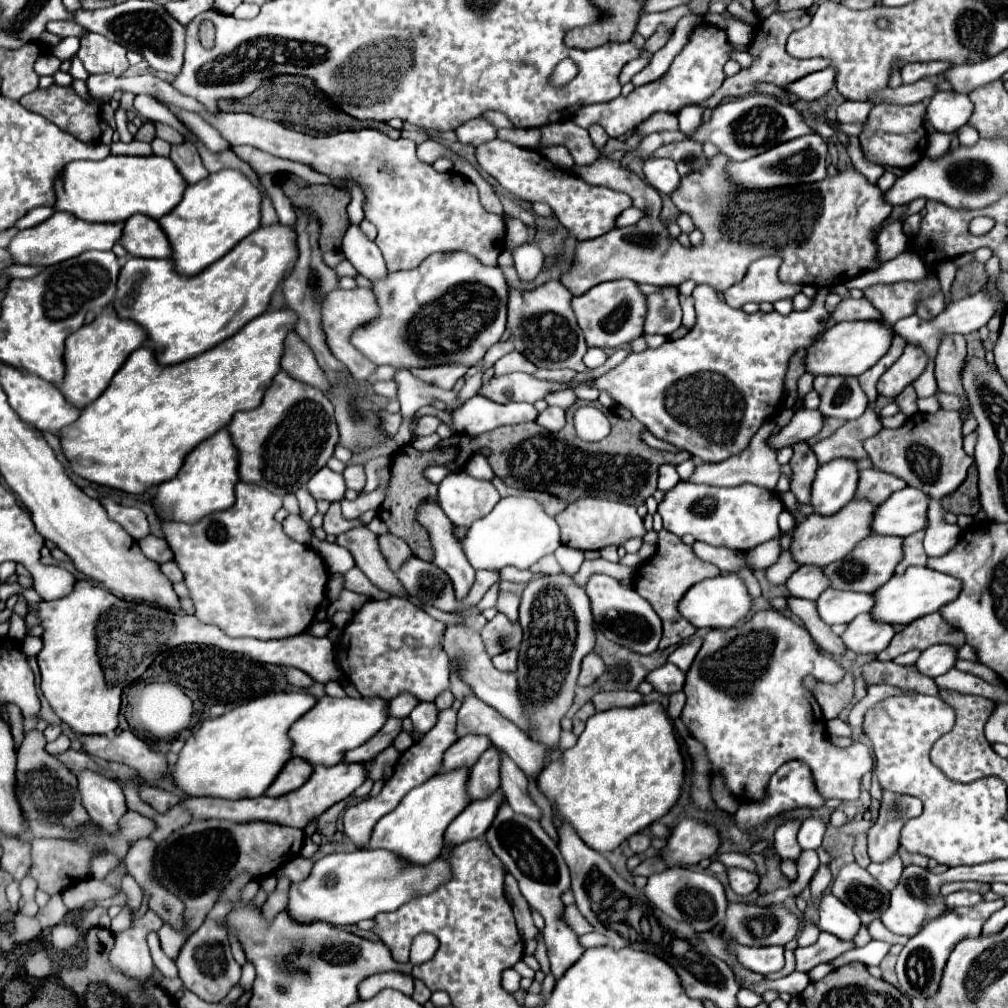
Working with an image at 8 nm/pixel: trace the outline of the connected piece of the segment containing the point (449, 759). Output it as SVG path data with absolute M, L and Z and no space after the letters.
M467 735L467 737L461 737L457 743L451 745L451 749L445 751L445 757L443 757L443 765L439 769L439 775L447 773L447 771L455 771L455 769L461 769L461 767L471 767L477 763L479 755L489 749L491 741L483 735Z

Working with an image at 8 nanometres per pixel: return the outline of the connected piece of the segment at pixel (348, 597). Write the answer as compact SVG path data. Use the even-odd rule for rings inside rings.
M344 589L339 599L328 606L328 617L331 617L337 610L356 612L367 602L367 600L368 598L364 595Z

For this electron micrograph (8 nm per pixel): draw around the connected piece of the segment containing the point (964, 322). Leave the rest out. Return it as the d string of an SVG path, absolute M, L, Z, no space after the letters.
M993 255L993 257L985 263L985 269L987 269L987 275L989 275L989 281L987 281L987 291L989 291L989 293L979 291L979 293L969 295L969 297L963 297L963 299L959 299L959 301L949 301L947 307L945 307L937 317L933 317L933 319L929 319L929 321L919 319L917 315L911 315L911 317L899 319L899 321L891 327L893 335L905 339L907 345L921 347L921 349L925 351L925 355L927 355L927 367L925 367L925 371L923 371L919 378L913 383L914 389L919 397L923 397L927 392L933 392L934 395L937 391L937 382L934 375L935 355L937 355L937 347L939 347L941 339L947 337L947 335L953 335L953 333L967 335L967 333L979 331L979 329L981 329L983 325L987 325L987 321L993 317L995 307L997 307L999 303L1005 305L1003 297L1001 297L1001 295L995 291L995 287L993 287L993 277L997 277L997 273L999 273L999 257Z

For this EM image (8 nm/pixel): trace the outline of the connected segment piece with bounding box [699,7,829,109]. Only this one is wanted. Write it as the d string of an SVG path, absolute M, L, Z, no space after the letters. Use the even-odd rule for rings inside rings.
M815 7L809 9L803 9L803 11L787 11L787 13L773 13L771 17L763 19L759 25L757 25L757 31L753 35L753 41L749 45L749 53L753 55L753 63L749 69L741 69L737 75L733 77L727 77L723 81L723 85L719 87L719 91L715 91L715 95L711 99L707 99L705 103L699 103L703 107L717 107L721 103L723 97L741 97L741 95L747 95L753 91L753 83L755 81L765 81L765 83L773 83L777 87L785 87L787 83L795 81L795 79L801 79L813 71L821 71L825 67L829 67L829 59L823 59L823 57L815 57L815 59L793 59L791 55L787 55L785 51L785 43L787 43L787 37L795 31L795 29L803 29L809 21L811 21L811 15L815 13Z

